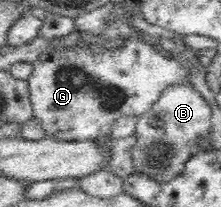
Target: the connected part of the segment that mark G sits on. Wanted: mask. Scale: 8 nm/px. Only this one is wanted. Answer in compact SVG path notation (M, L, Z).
M127 40L122 47L100 54L93 54L85 45L69 51L64 48L63 51L40 55L33 66L33 74L27 80L33 113L47 136L60 141L98 139L111 135L112 124L117 118L145 114L169 85L189 81L191 75L186 66L177 60L167 59L141 40Z

